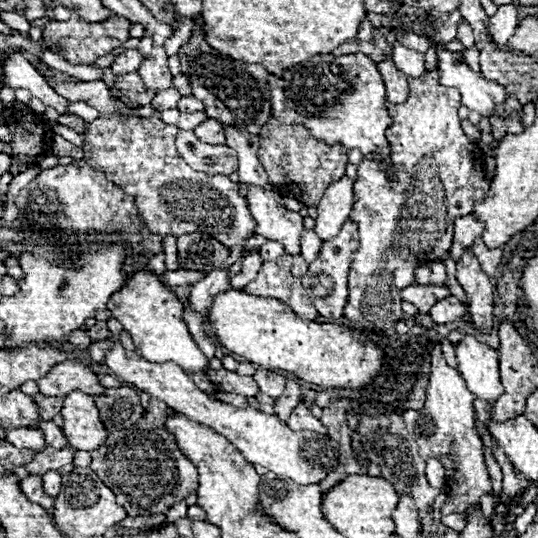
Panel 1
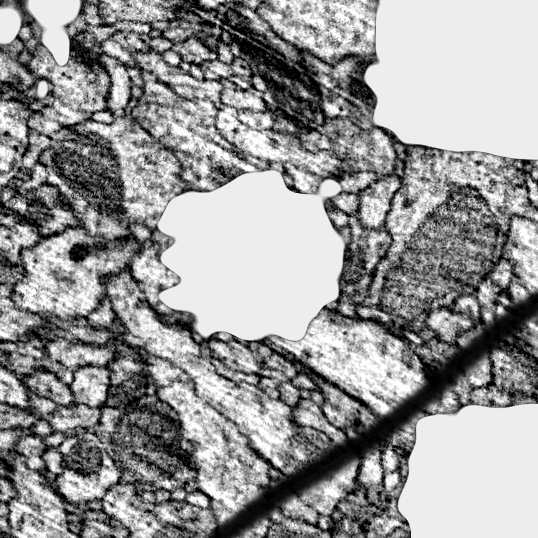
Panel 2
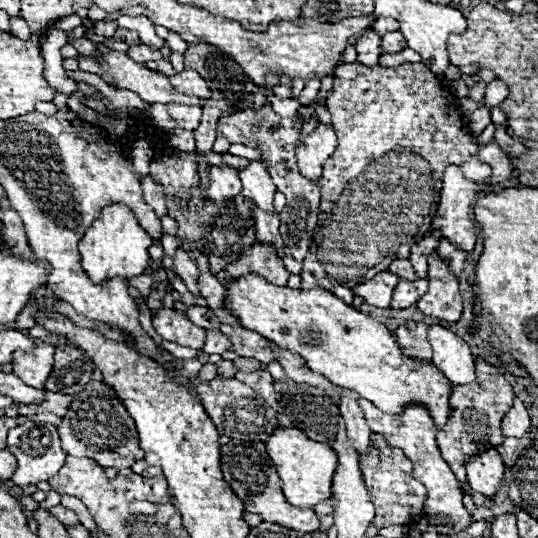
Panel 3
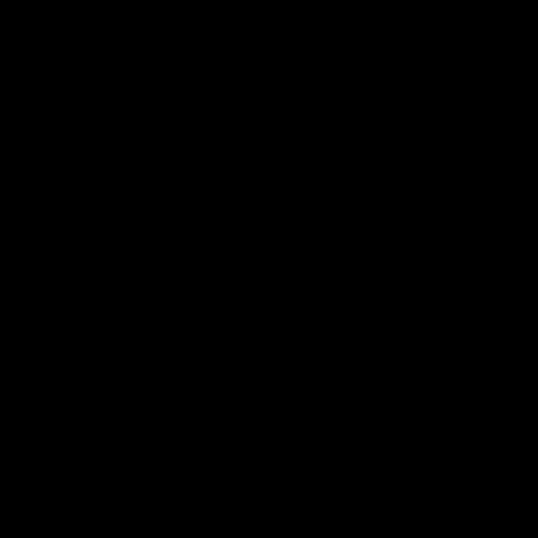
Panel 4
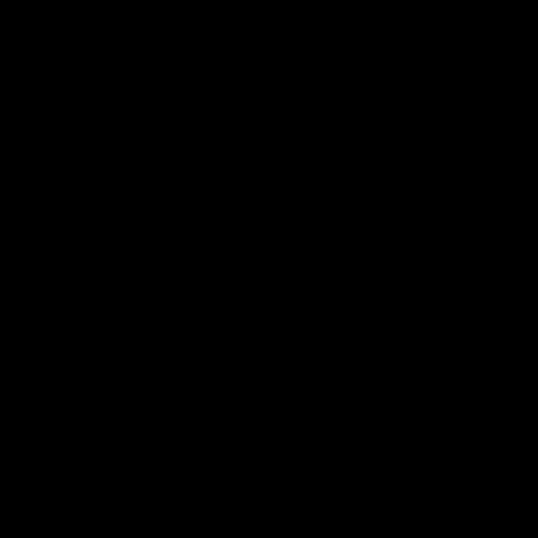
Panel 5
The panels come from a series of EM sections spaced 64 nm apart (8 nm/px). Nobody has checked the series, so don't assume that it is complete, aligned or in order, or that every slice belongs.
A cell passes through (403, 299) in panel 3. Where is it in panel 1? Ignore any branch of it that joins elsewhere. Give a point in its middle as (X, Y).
(445, 311)

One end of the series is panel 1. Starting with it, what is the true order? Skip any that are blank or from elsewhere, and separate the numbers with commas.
1, 2, 3

